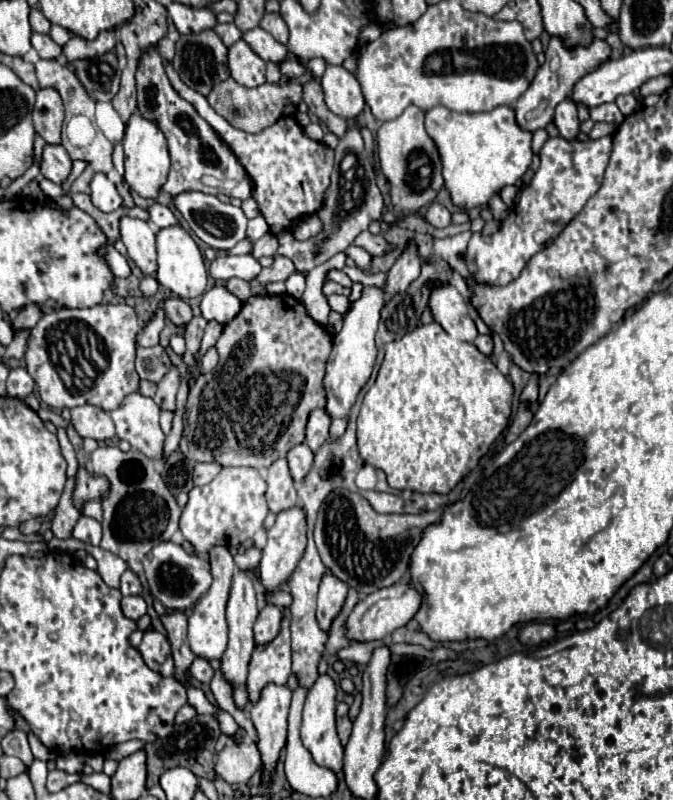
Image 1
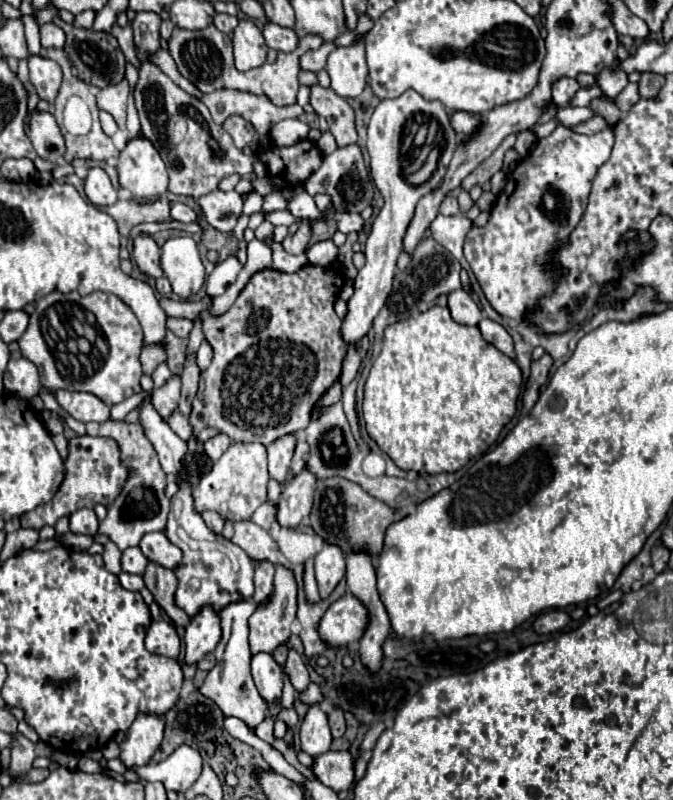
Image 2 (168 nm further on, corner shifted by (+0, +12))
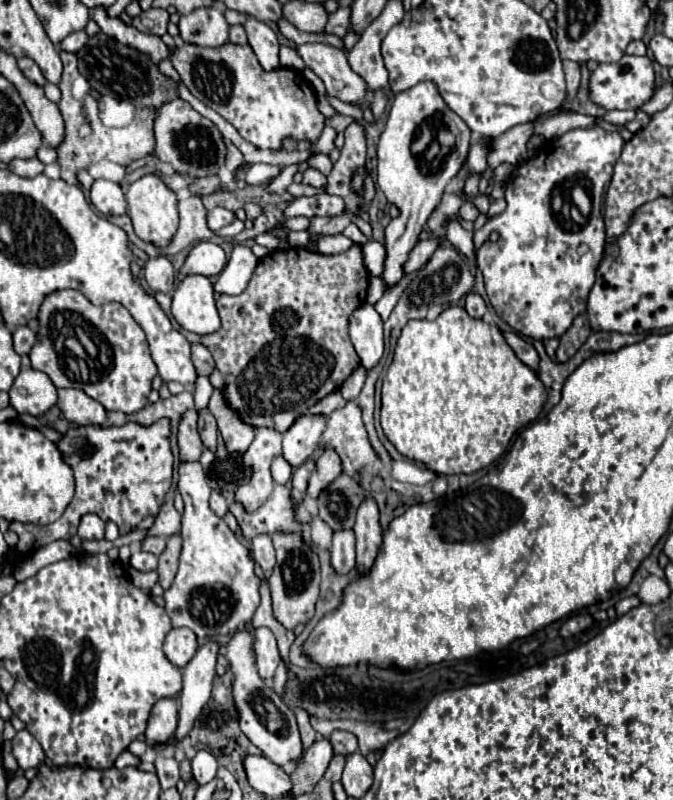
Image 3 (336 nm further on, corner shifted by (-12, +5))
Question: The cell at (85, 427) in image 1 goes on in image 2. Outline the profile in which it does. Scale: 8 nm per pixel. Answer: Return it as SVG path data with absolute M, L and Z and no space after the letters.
M58 390L54 392L58 404L76 420L80 422L106 422L110 418L110 406L106 406L98 396L88 392L68 392Z

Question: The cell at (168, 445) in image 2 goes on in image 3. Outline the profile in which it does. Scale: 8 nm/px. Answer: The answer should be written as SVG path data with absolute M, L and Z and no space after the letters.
M180 463L180 481L178 491L184 499L184 515L182 515L182 553L180 553L180 567L172 581L172 585L164 591L164 609L172 621L172 627L188 627L200 639L216 639L222 635L232 635L238 627L248 623L260 603L258 593L258 577L254 575L254 561L248 557L248 547L240 543L234 531L224 523L208 507L210 487L204 479L204 471L200 463Z

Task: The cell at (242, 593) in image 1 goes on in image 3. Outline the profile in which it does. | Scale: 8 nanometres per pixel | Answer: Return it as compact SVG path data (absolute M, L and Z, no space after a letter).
M240 629L232 635L230 643L222 647L222 655L230 661L230 667L234 671L234 703L240 713L240 727L244 735L262 751L264 757L268 757L270 761L282 767L302 757L302 741L300 741L296 717L294 711L290 711L282 703L278 693L272 687L268 687L258 675L258 669L254 667L254 651L250 651L250 643L254 643L254 635Z

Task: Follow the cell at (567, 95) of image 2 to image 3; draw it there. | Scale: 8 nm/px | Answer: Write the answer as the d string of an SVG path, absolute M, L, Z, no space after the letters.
M562 61L564 73L566 73L566 83L568 83L568 99L576 97L576 91L580 87L580 65L576 61Z

